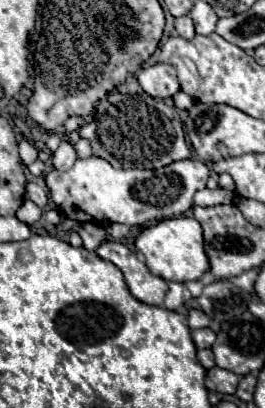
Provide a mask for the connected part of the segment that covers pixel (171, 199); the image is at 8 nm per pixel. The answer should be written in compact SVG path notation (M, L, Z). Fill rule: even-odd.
M89 157L77 159L69 171L51 171L45 183L59 213L77 221L93 221L103 225L107 221L125 223L129 227L143 227L147 221L155 223L169 217L179 217L193 207L193 195L205 189L209 169L197 159L183 159L163 169L113 169L105 159Z

